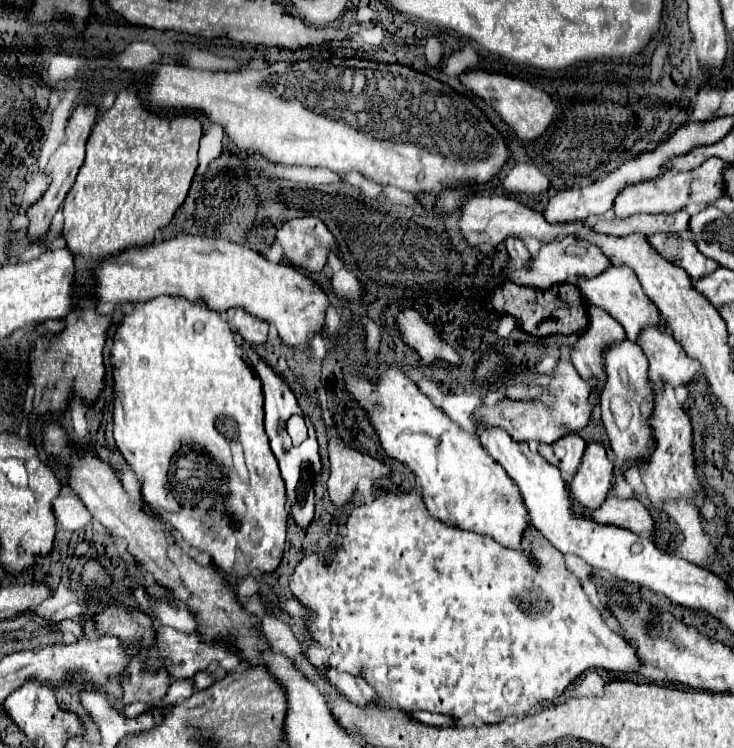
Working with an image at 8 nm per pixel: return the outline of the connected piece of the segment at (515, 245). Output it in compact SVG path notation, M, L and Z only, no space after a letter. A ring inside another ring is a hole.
M509 238L505 244L507 244L507 252L509 252L511 260L519 260L519 262L523 262L525 266L529 264L531 254L529 254L529 250L525 248L525 244L523 244L521 240L517 240L517 238Z

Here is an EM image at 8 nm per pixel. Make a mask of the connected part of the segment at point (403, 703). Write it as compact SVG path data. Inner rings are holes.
M385 492L385 494L377 496L371 504L361 504L361 506L353 508L343 530L337 536L337 542L335 542L337 552L335 552L331 564L325 564L323 556L317 556L317 554L305 556L297 564L297 572L291 576L291 590L305 606L309 606L317 614L317 620L315 622L307 620L307 626L309 626L309 632L313 634L313 638L323 648L329 650L329 666L339 672L349 672L349 674L361 676L381 696L381 700L385 704L397 706L397 708L403 708L409 712L427 710L427 712L435 712L435 714L451 714L457 718L475 714L483 722L497 722L497 720L505 720L507 716L513 716L518 705L521 708L521 714L525 714L529 710L531 700L545 702L545 700L553 700L553 698L561 696L563 690L569 686L569 682L573 682L581 672L585 672L589 668L605 668L611 672L639 672L639 668L643 664L637 656L635 646L625 642L621 634L613 632L607 626L607 622L603 620L601 612L591 606L587 594L581 588L581 582L565 568L563 554L559 550L555 550L549 544L549 540L545 540L537 530L531 528L529 532L531 532L531 536L529 536L531 542L529 542L529 556L527 556L525 552L509 550L509 548L497 544L493 538L489 538L485 534L451 528L451 526L443 524L441 520L429 516L421 494ZM531 556L537 558L539 568L531 566L531 562L529 562ZM509 680L521 682L523 691L519 696L519 701L508 701L504 696L505 684Z

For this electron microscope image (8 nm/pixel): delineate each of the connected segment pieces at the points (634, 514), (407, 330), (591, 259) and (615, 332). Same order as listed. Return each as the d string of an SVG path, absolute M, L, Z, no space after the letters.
M609 496L600 508L596 510L583 508L583 513L599 524L615 524L631 530L633 534L655 536L655 530L657 530L657 524L651 518L649 510L637 498L617 500Z
M415 310L401 312L397 316L397 324L405 342L421 354L423 364L433 364L435 360L445 360L449 366L459 364L457 352L437 336L433 326L427 324L419 312Z
M565 236L563 240L555 240L549 244L543 244L541 252L531 260L529 268L519 268L515 270L509 278L517 284L523 286L533 286L533 288L551 288L553 284L563 284L563 282L573 282L579 280L581 276L585 278L593 278L601 272L605 272L605 268L609 268L609 258L591 242L585 240L577 240L575 236Z
M589 306L587 310L589 310L589 328L579 336L571 360L583 380L597 378L597 388L593 388L593 396L589 396L589 400L593 400L593 416L599 418L601 414L599 396L601 388L605 388L605 368L603 368L605 348L615 342L621 342L627 336L621 324L617 324L617 320L613 320L603 308Z

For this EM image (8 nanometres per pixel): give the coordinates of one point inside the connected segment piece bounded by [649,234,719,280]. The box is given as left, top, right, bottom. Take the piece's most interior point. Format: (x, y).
(684, 253)

